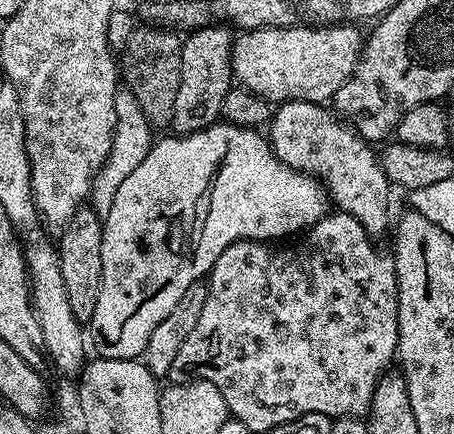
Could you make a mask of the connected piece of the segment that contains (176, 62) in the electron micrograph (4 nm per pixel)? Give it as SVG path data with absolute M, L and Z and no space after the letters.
M143 23L135 28L133 35L129 35L129 43L125 43L121 51L122 84L130 89L137 103L141 103L141 111L145 111L152 130L166 130L173 119L177 87L181 87L182 50L183 42L178 32Z

